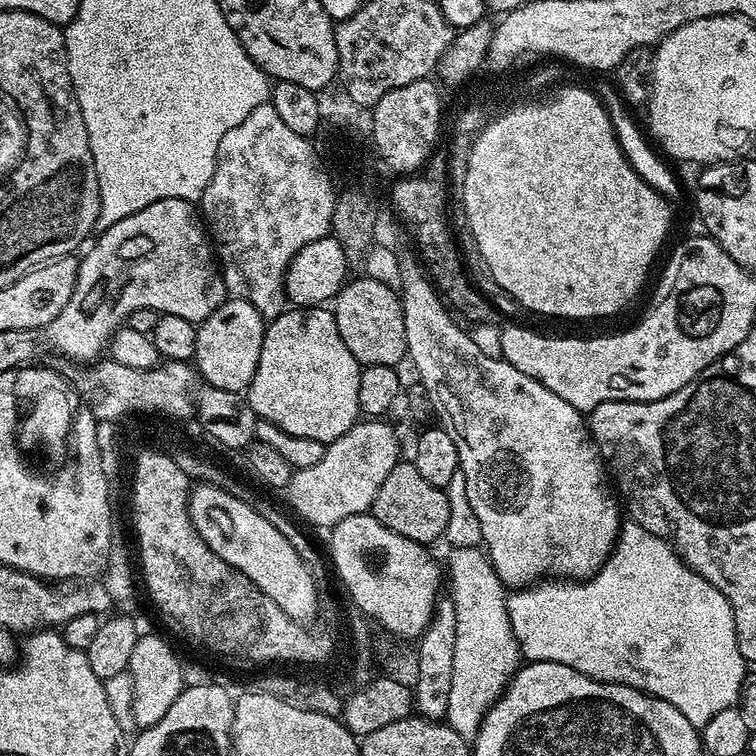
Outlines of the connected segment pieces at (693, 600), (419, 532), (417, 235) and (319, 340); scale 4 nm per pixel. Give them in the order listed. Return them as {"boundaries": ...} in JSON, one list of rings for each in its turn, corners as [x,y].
{"boundaries":[[[[634,522],[621,523],[620,536],[616,539],[614,550],[593,576],[579,582],[569,582],[564,578],[545,578],[527,588],[513,591],[507,597],[507,605],[510,626],[520,647],[520,655],[525,661],[562,662],[562,666],[570,666],[570,670],[578,670],[578,674],[586,674],[591,680],[603,680],[605,684],[625,684],[637,688],[639,692],[647,692],[654,698],[662,698],[662,702],[670,702],[670,706],[674,706],[674,710],[679,710],[697,730],[703,730],[706,722],[714,718],[714,714],[733,707],[741,699],[742,689],[746,683],[744,677],[746,662],[738,650],[734,610],[726,594],[710,586],[710,582],[702,578],[702,574],[698,574],[685,560],[681,560],[676,549],[668,541],[650,534],[650,530]]],[[[401,462],[390,470],[390,474],[386,474],[386,482],[382,482],[382,490],[378,490],[370,512],[394,534],[402,534],[402,538],[432,546],[436,539],[440,540],[444,535],[450,517],[450,504],[445,489],[430,486],[430,482],[418,474],[414,465]]],[[[435,149],[431,159],[419,172],[401,177],[392,188],[392,204],[403,226],[418,246],[417,253],[426,265],[437,291],[444,297],[449,307],[470,324],[495,324],[503,321],[503,315],[479,291],[463,266],[462,252],[453,236],[448,220],[450,202],[444,199],[444,160],[449,153]]],[[[292,306],[281,316],[267,321],[262,338],[262,354],[258,358],[258,370],[248,383],[246,399],[259,419],[270,422],[286,434],[298,434],[298,438],[314,438],[325,446],[332,444],[346,430],[361,419],[358,406],[358,378],[361,364],[350,354],[331,311],[324,306]]]]}

